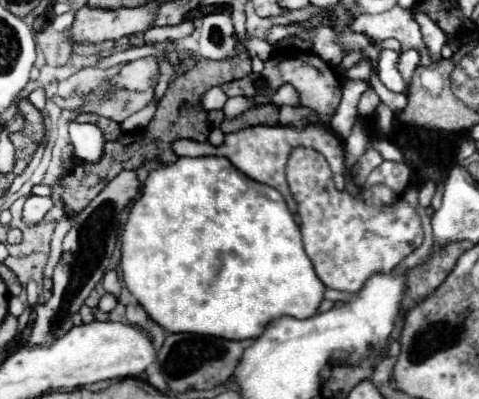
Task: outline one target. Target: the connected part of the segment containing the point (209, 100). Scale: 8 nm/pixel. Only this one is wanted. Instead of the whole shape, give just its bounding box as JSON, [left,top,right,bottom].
[202,88,228,112]

